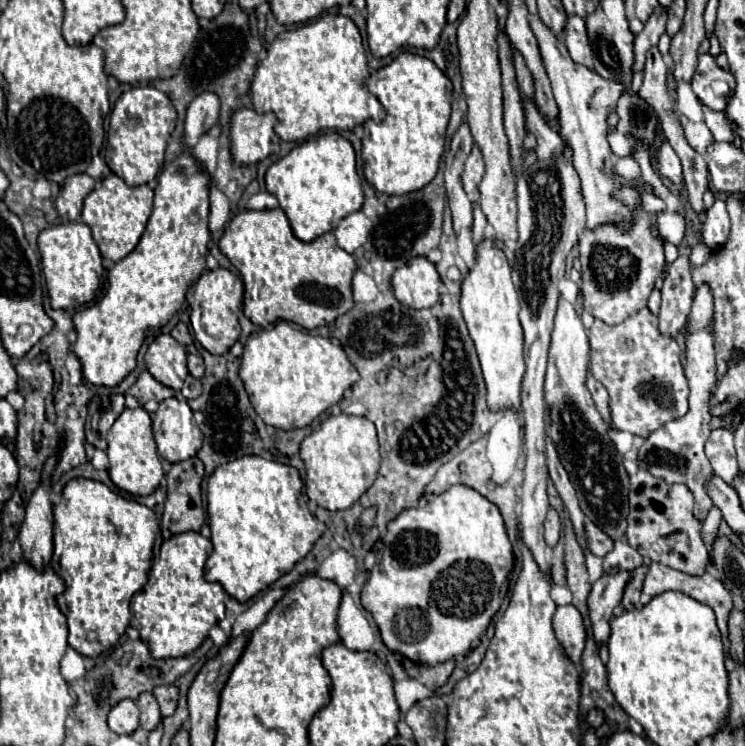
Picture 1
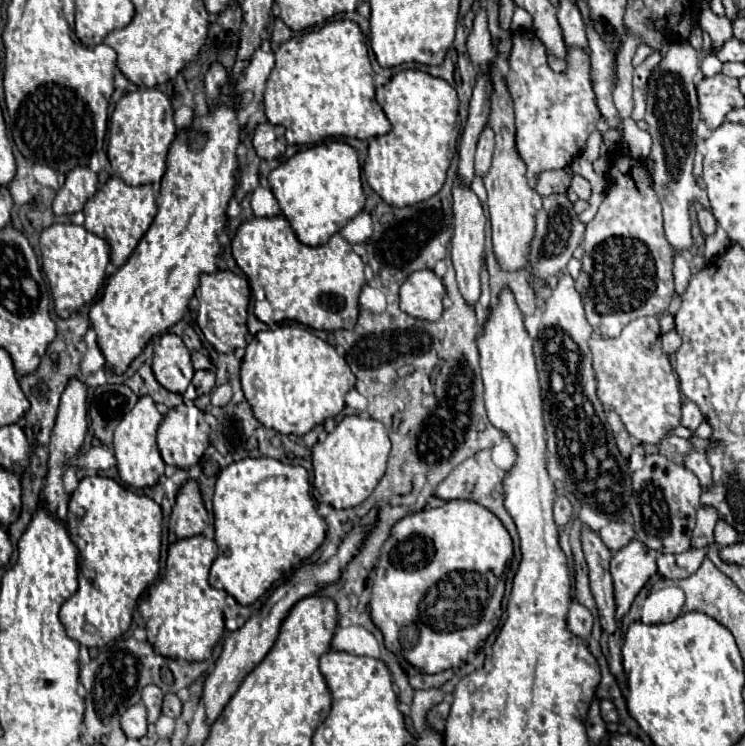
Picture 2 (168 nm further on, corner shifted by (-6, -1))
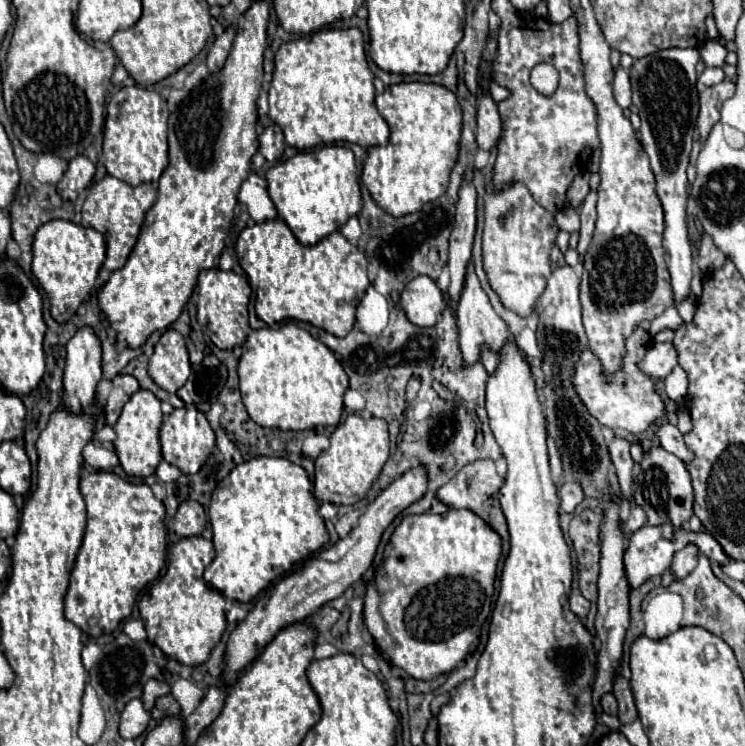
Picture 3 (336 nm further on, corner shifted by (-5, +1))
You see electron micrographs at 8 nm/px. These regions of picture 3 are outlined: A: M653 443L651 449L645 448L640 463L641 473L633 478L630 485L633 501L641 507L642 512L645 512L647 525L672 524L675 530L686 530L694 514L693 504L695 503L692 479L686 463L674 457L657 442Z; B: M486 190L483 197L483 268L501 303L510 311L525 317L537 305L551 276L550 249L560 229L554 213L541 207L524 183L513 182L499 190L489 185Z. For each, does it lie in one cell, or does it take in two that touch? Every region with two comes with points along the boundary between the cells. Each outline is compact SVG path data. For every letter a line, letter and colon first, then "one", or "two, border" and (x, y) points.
A: one
B: one

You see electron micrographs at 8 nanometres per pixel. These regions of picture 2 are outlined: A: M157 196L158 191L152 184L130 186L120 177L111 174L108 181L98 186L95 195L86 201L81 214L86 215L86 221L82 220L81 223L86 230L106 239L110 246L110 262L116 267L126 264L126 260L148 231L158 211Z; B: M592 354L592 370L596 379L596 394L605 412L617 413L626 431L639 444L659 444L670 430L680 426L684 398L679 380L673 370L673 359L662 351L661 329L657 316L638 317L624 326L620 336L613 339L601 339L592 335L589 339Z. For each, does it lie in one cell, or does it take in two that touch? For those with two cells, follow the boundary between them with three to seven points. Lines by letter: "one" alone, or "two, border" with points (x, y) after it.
A: one
B: one

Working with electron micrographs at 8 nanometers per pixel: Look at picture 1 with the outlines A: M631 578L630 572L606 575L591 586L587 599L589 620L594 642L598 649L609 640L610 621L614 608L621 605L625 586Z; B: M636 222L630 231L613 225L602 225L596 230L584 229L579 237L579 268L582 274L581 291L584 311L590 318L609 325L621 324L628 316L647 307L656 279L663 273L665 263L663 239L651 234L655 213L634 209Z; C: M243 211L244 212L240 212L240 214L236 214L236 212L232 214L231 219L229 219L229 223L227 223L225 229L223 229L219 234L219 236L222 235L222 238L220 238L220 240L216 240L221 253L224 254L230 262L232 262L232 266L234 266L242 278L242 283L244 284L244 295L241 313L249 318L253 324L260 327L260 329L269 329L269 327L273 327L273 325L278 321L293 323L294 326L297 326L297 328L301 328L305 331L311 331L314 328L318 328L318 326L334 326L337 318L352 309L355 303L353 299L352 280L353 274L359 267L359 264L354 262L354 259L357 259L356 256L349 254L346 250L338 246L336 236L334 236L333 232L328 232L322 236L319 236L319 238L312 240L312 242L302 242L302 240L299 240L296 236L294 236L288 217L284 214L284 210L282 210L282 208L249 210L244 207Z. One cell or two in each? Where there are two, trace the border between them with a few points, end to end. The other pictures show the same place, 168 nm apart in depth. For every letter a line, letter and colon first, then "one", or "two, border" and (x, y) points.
A: one
B: one
C: one

